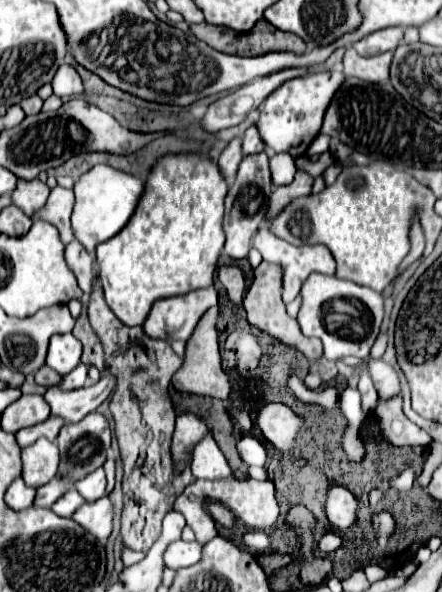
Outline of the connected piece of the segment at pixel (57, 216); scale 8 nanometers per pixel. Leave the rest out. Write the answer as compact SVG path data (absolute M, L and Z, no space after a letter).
M55 186L51 190L49 200L47 200L47 208L43 208L43 212L39 212L41 220L51 222L59 230L63 244L69 244L75 238L73 228L71 228L71 220L69 220L71 212L73 212L73 206L75 206L73 190Z

